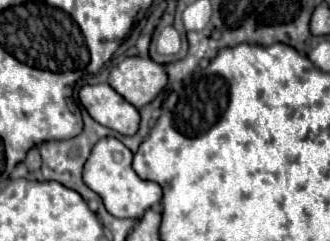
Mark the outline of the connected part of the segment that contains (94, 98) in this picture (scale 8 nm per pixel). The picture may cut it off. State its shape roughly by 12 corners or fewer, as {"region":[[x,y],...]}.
{"region":[[109,84],[83,86],[93,120],[123,136],[139,128],[133,108]]}

